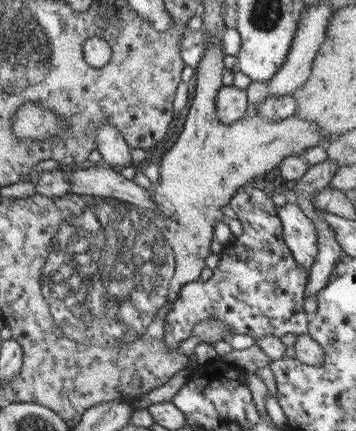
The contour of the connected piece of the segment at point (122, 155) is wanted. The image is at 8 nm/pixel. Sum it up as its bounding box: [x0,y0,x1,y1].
[95,121,132,169]

